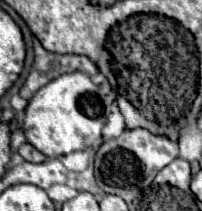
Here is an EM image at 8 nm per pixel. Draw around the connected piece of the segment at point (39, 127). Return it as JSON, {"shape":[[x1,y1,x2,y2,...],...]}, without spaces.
{"shape":[[71,72,51,80,29,100,25,114,23,130,27,140,47,158,57,158,75,150,97,146,107,120,103,100,99,98,99,86,85,72]]}

